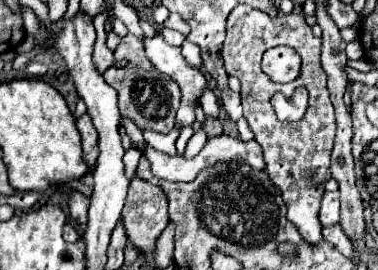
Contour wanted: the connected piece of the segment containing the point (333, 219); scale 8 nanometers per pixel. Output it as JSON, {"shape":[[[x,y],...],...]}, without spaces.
{"shape":[[[327,191],[323,195],[323,203],[321,203],[321,213],[319,219],[323,223],[323,227],[331,227],[341,223],[341,203],[339,203],[339,191]]]}

